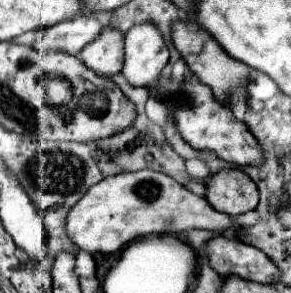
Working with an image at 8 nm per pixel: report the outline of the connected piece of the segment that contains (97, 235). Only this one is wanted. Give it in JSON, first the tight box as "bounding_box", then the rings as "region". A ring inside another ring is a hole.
{"bounding_box":[67,169,239,253],"region":[[[143,169],[135,173],[119,173],[113,177],[107,177],[99,181],[91,191],[83,195],[83,199],[69,211],[67,215],[67,235],[71,241],[89,253],[115,253],[123,249],[127,243],[147,237],[147,235],[177,235],[181,231],[191,231],[191,229],[209,229],[209,231],[237,231],[239,225],[229,217],[219,211],[215,211],[205,197],[199,197],[179,185],[175,179],[167,177],[165,173],[157,173],[153,169]]]}

